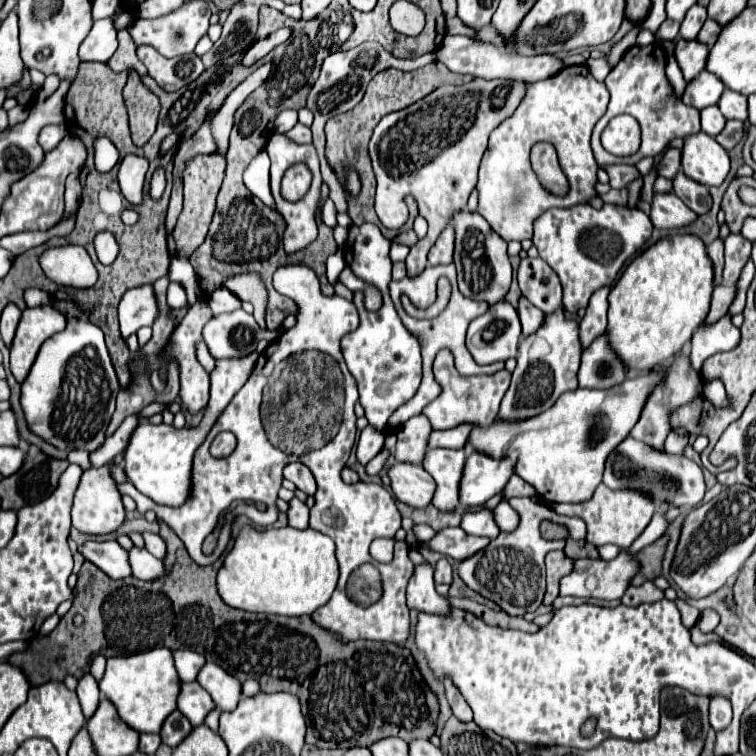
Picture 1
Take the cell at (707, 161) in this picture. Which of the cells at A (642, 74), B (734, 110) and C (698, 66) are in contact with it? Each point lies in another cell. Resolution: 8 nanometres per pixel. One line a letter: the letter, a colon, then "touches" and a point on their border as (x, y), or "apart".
A: touches (692, 134)
B: apart
C: apart

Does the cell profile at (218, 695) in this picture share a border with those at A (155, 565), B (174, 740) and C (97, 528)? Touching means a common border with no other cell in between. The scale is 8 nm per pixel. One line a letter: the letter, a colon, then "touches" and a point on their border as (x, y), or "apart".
A: apart
B: apart
C: apart

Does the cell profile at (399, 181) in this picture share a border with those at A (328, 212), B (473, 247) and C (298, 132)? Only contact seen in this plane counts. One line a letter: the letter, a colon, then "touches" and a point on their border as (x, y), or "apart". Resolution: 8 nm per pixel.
A: apart
B: touches (455, 213)
C: apart

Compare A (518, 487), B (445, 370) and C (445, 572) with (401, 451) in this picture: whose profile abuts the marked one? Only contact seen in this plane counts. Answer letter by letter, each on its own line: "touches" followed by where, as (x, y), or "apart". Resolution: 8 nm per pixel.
A: apart
B: touches (427, 420)
C: apart

